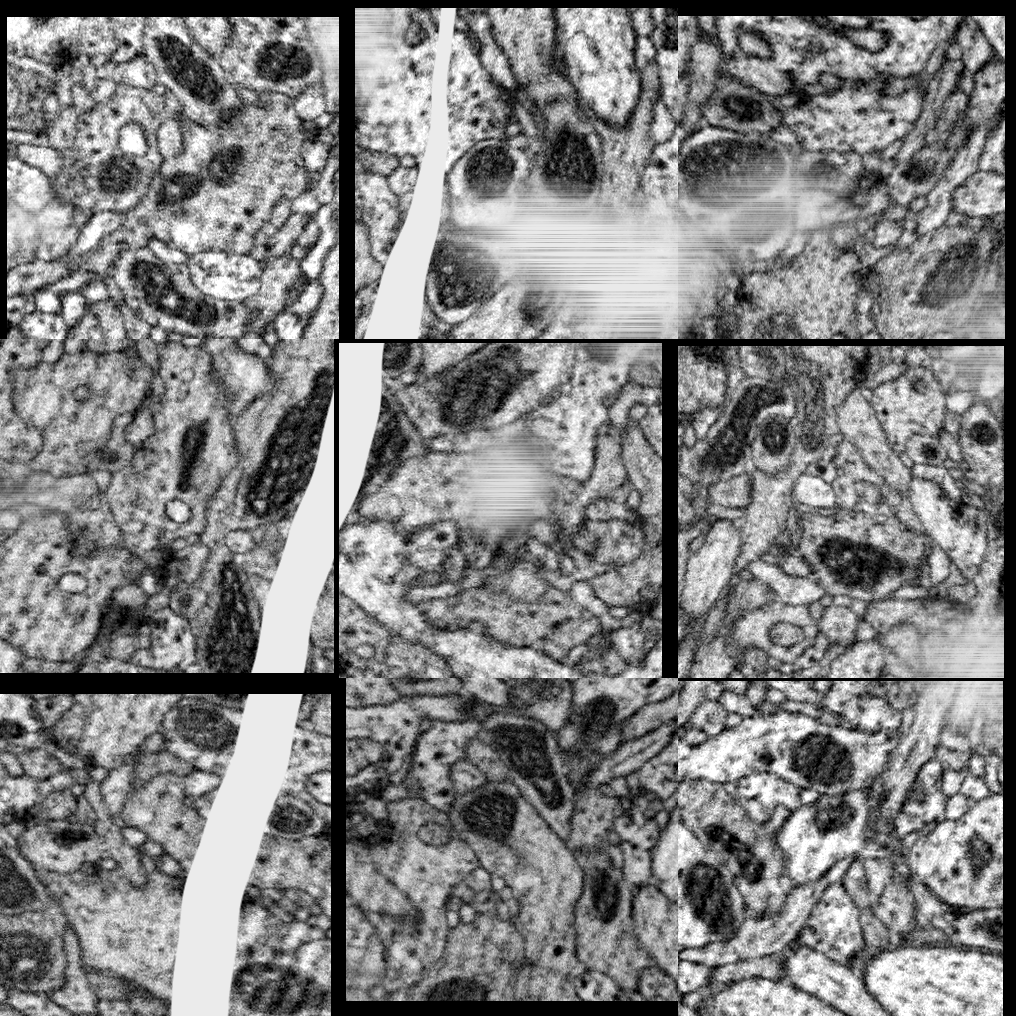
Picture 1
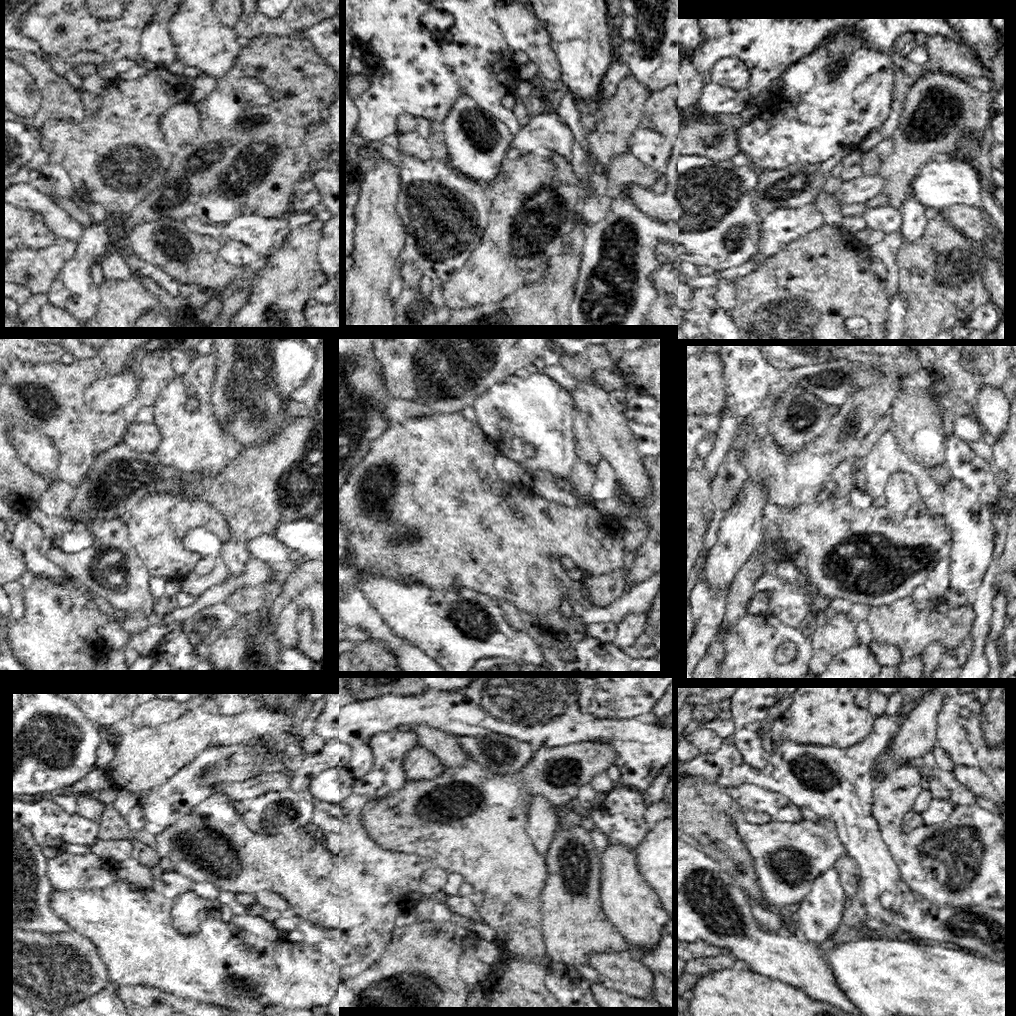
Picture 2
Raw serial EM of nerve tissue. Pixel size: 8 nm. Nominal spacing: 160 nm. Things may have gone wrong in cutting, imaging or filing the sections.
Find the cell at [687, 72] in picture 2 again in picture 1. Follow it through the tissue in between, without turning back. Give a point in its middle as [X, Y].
[703, 74]

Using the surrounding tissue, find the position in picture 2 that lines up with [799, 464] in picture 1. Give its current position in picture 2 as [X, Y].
[828, 455]

